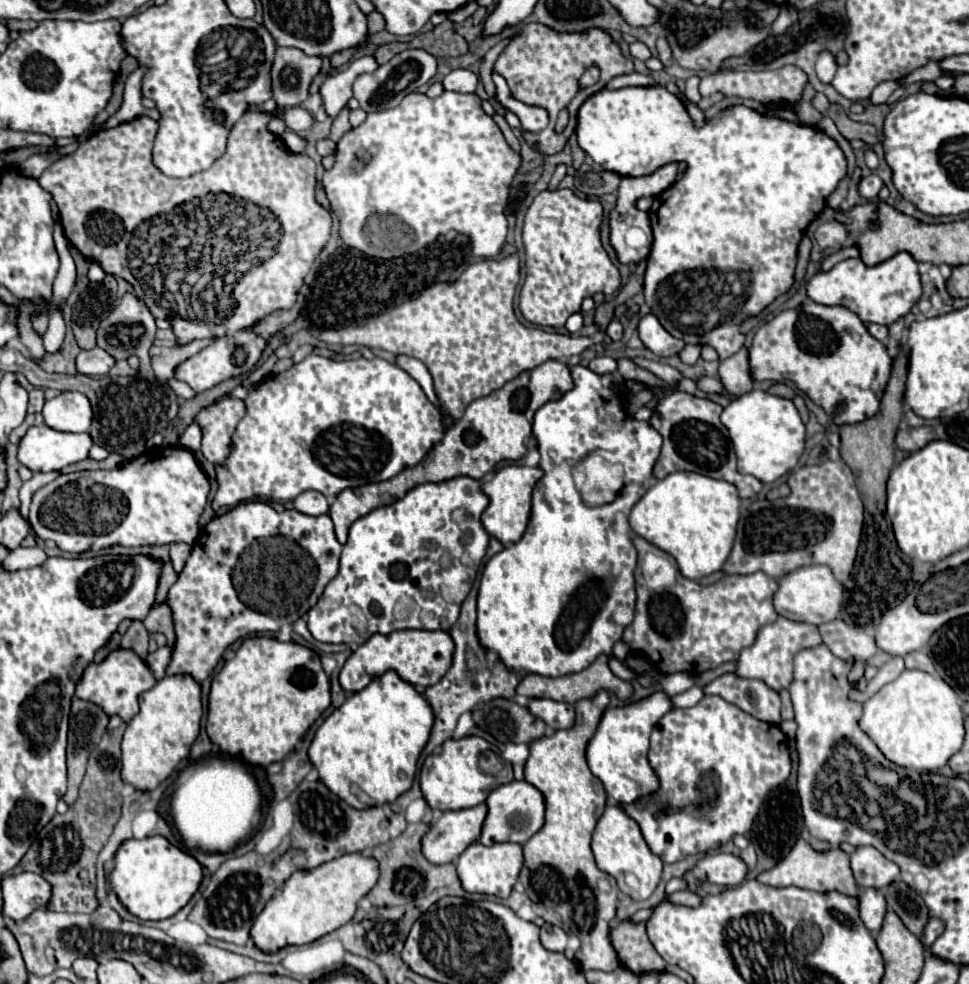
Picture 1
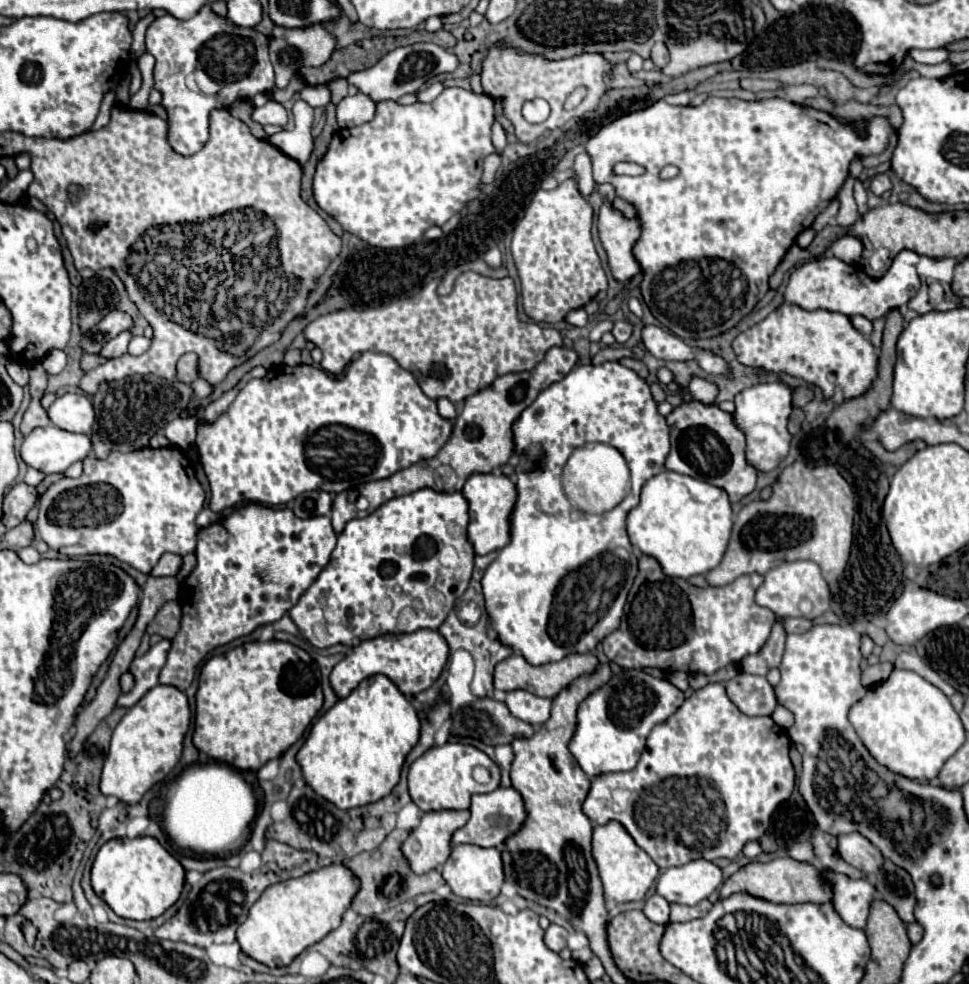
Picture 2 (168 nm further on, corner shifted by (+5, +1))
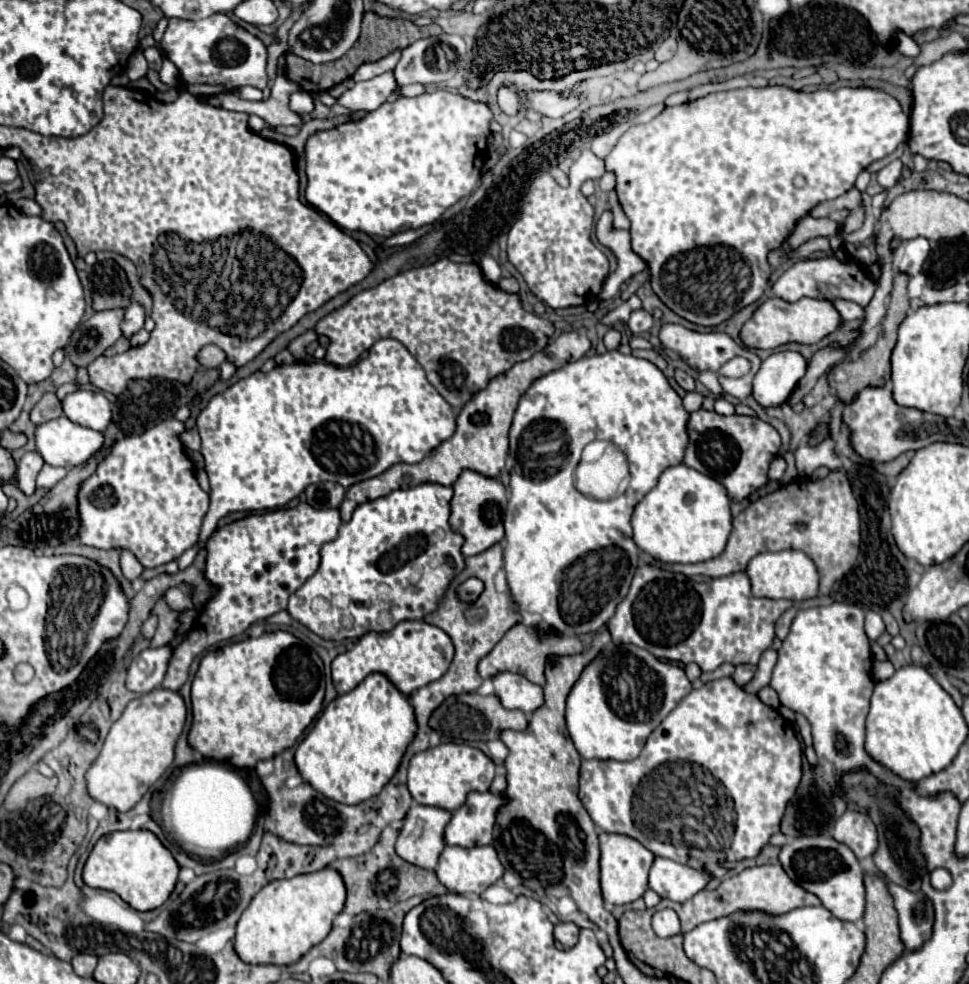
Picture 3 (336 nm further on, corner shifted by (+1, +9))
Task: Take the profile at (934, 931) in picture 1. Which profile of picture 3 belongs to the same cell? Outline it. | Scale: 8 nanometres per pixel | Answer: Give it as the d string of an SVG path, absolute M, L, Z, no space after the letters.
M888 882L888 890L894 898L898 918L900 918L900 934L906 950L916 950L930 938L930 930L934 924L934 908L930 900L918 892L910 894L910 890L902 890L902 886Z

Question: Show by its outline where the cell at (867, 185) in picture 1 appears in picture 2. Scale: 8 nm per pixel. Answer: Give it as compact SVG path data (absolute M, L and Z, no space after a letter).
M878 174L876 178L872 178L872 182L870 182L870 190L876 194L876 196L882 196L886 190L890 190L892 188L892 182L890 182L890 178L886 176L886 174Z

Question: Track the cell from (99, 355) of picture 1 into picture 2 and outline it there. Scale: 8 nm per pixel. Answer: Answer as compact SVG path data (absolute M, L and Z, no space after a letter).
M122 332L122 334L118 334L118 336L112 338L110 342L106 342L106 346L102 348L100 356L104 356L104 358L118 358L118 356L126 354L130 338L132 338L132 332Z

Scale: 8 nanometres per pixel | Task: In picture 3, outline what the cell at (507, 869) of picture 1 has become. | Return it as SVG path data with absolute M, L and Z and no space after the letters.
M446 846L436 866L438 880L458 894L482 894L502 878L504 866L492 846Z

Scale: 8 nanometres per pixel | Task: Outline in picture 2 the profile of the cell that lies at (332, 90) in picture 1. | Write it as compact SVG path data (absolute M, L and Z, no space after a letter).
M304 86L300 96L312 106L312 108L320 108L326 106L330 102L330 90L326 86Z

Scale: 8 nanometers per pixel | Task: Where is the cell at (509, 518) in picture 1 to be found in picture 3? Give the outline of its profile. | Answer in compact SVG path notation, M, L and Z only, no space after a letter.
M464 470L454 484L454 498L452 498L452 514L450 514L450 526L454 532L460 532L464 536L462 554L474 556L496 542L504 538L504 526L502 526L502 514L506 510L508 490L500 482L500 478L488 478L474 470Z

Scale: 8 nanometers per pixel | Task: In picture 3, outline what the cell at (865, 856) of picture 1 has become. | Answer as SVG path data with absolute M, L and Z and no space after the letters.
M848 808L836 822L834 840L846 844L856 858L874 856L878 848L878 834L874 830L874 822L866 812Z

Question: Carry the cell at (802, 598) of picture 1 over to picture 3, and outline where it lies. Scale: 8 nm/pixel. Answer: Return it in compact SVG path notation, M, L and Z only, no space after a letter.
M782 550L782 552L770 552L770 554L758 554L750 560L746 574L752 582L752 594L758 598L786 598L792 602L802 602L808 598L818 596L820 576L816 570L816 564L802 552L796 550Z

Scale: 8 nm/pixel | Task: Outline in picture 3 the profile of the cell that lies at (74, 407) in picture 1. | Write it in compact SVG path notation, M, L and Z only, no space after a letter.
M76 390L68 394L62 400L62 410L64 410L64 416L70 418L72 422L98 432L106 430L112 418L110 402L102 392L96 392L96 390Z

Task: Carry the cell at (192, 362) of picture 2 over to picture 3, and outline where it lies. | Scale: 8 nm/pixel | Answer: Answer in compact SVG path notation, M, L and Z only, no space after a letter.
M204 346L196 358L202 368L218 368L226 360L226 354L218 346Z

